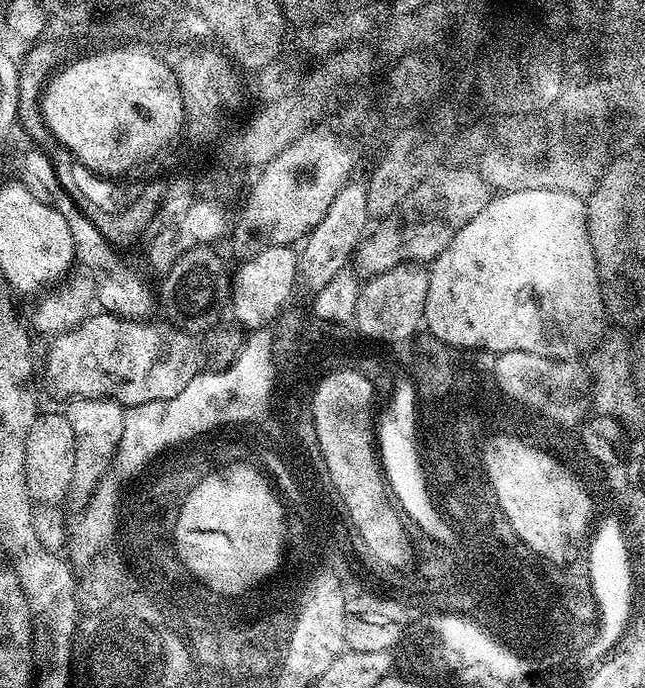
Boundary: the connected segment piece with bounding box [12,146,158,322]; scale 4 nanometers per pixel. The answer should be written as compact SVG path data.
M35 146L29 147L29 149L29 152L22 153L12 164L13 170L16 171L15 179L22 186L26 186L26 190L30 190L30 194L34 194L34 198L38 198L38 202L46 202L46 206L58 210L58 214L62 214L62 218L66 218L66 226L70 226L70 236L74 238L75 263L79 267L81 264L96 279L96 284L100 287L100 300L104 303L103 311L111 312L113 316L121 316L127 320L151 321L155 317L152 315L158 312L157 293L153 289L151 292L120 261L121 253L113 248L111 242L98 230L98 226L94 226L94 222L90 222L88 215L73 202L70 194L66 194L62 182L58 182L58 174L48 155Z

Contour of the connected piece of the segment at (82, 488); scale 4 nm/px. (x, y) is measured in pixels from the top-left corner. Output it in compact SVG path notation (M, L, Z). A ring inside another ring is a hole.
M73 399L72 404L66 409L66 415L70 422L70 430L74 433L74 475L70 478L70 490L66 497L66 504L69 509L79 510L86 506L86 502L90 502L90 494L94 494L94 490L98 486L98 482L105 479L104 472L113 467L116 459L116 451L118 450L118 442L122 442L122 422L126 411L125 405L119 404L116 400L77 400Z

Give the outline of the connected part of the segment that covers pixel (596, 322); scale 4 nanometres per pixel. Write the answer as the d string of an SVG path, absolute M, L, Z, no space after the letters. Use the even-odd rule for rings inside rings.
M518 190L517 192L502 192L493 195L488 201L486 210L475 218L470 218L466 226L454 236L454 242L438 254L438 258L431 261L430 290L426 296L426 310L424 324L426 332L449 344L452 348L466 348L466 350L480 349L492 351L495 354L510 350L526 350L526 354L542 354L542 358L555 360L580 360L587 357L598 345L600 339L606 335L606 313L604 310L604 295L596 269L594 246L590 246L590 230L588 229L588 206L585 197L574 194L562 194L562 190Z

